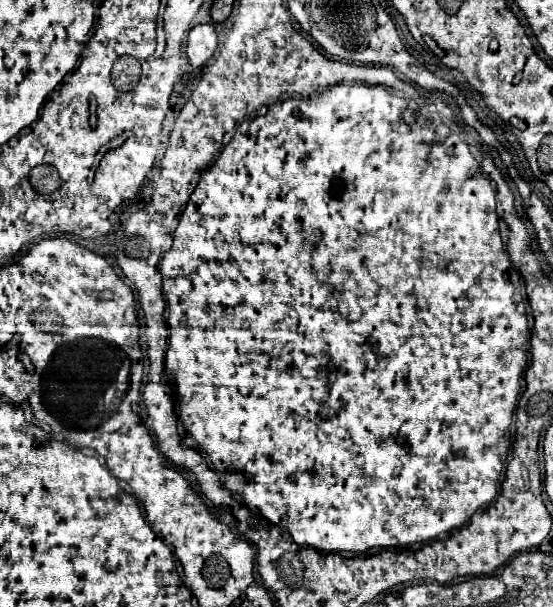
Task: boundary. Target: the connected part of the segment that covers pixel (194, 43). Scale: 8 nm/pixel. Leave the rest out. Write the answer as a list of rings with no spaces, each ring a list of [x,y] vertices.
[[[195,25],[187,37],[187,57],[193,67],[201,67],[217,49],[213,25]]]

